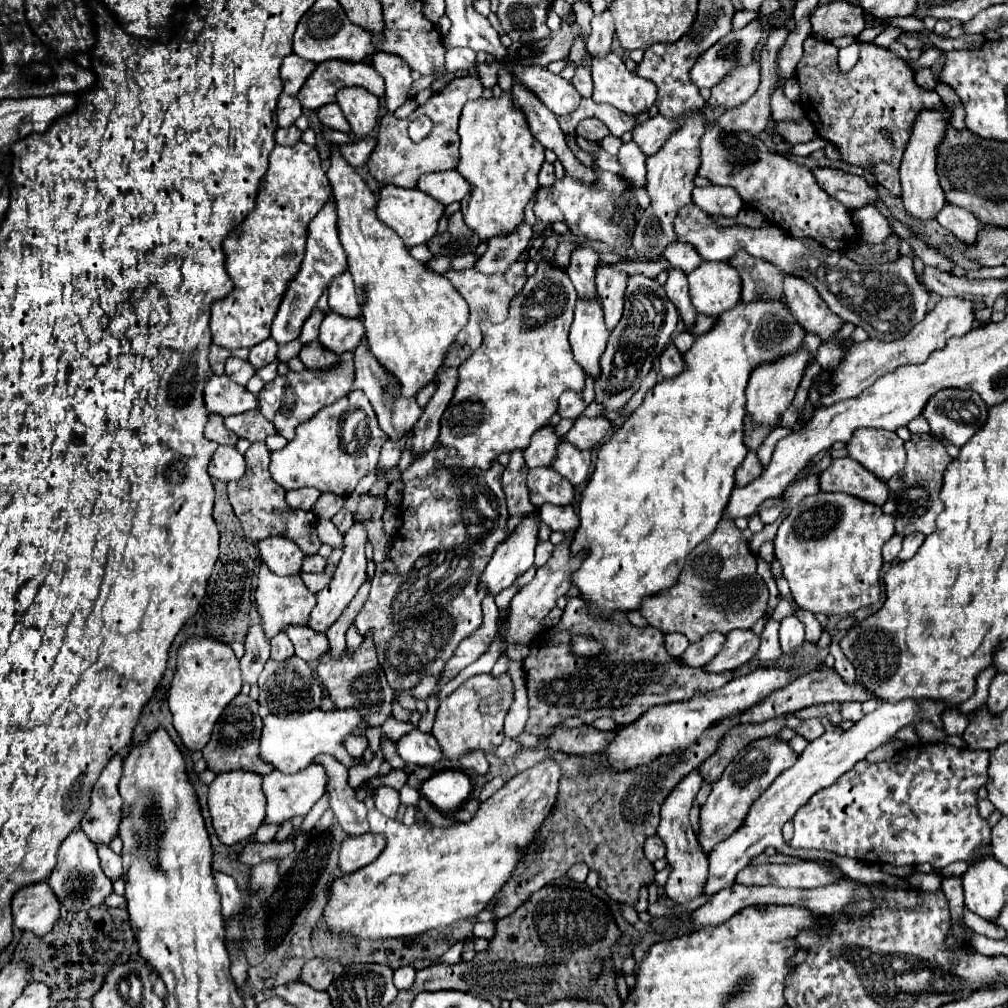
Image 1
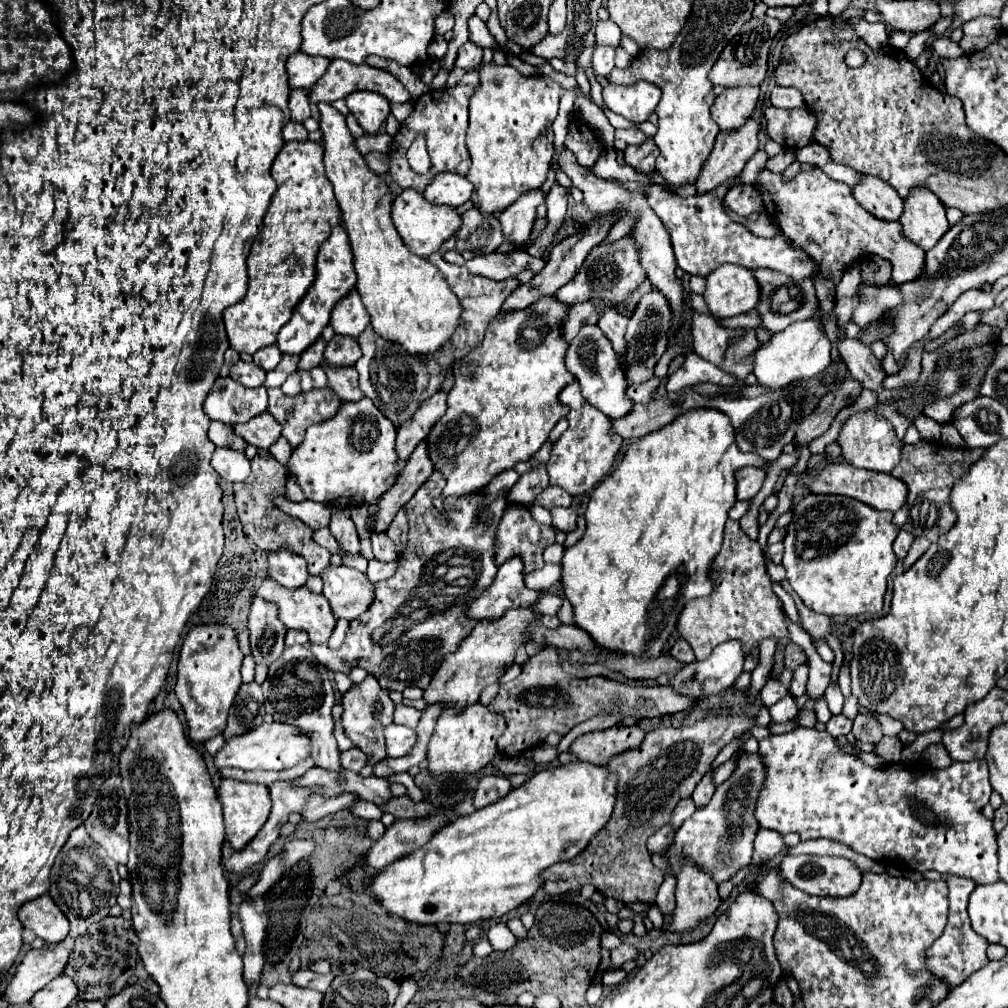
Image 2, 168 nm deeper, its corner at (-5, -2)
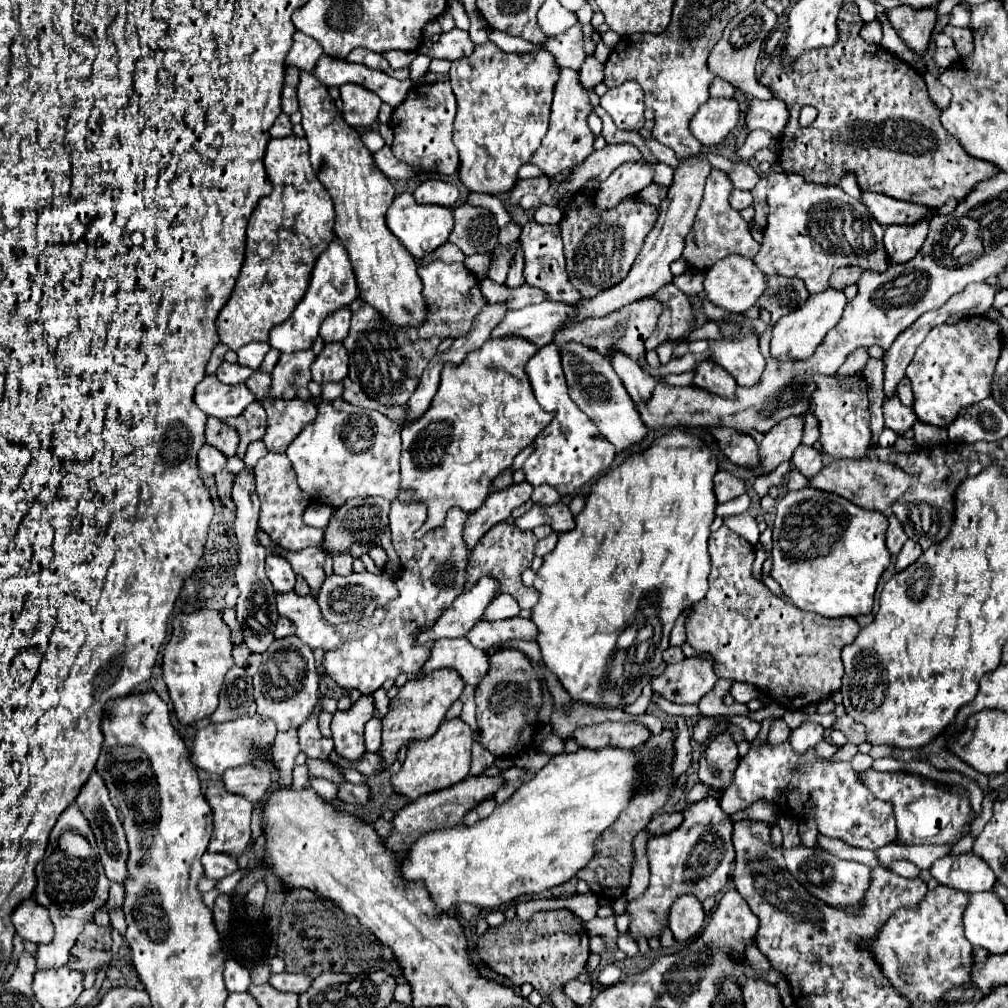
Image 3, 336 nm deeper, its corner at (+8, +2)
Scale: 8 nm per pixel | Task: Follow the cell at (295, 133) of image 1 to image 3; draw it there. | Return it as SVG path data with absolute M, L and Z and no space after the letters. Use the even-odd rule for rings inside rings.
M279 114L277 120L275 120L275 124L271 126L269 134L271 134L271 138L285 138L285 136L291 136L291 134L293 134L293 124L291 124L289 116L287 116L287 114Z

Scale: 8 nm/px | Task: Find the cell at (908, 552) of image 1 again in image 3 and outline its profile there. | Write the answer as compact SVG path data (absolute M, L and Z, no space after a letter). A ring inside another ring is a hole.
M907 540L905 542L905 546L903 546L903 550L899 552L899 556L897 556L897 562L895 562L895 568L897 568L897 572L903 572L907 566L911 566L919 556L921 556L921 548L919 548L919 544L917 542L913 542L913 540Z

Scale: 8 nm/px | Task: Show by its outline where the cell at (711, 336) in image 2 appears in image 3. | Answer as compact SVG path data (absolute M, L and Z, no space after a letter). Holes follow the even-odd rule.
M753 334L747 340L727 342L727 340L709 340L711 358L723 366L739 386L755 386L761 380L765 360L759 352L759 338Z

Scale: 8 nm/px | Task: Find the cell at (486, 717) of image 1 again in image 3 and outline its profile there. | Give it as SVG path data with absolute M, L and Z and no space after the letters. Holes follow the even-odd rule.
M461 718L445 720L429 740L415 740L409 744L407 758L401 764L401 770L395 776L391 776L393 790L401 796L407 796L409 800L417 800L423 794L443 790L447 786L461 782L469 776L473 742L473 732Z

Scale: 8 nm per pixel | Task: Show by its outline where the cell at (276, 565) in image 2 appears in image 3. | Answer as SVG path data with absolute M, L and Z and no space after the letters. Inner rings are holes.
M269 552L267 560L265 560L265 570L267 570L267 576L269 576L269 580L271 580L271 584L273 584L273 588L277 592L293 590L295 572L293 572L291 564L283 556Z

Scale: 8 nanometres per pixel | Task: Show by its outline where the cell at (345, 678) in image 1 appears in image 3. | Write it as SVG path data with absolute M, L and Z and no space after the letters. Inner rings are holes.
M361 696L347 712L335 712L331 730L333 730L335 752L339 756L343 756L349 762L355 762L365 754L363 728L367 720L371 720L373 712L375 706L371 696Z

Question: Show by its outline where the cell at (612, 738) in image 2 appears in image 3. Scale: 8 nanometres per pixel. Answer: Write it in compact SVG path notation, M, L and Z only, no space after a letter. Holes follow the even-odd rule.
M603 722L593 724L575 730L573 738L583 748L623 748L623 750L635 750L639 744L645 744L649 740L651 732L647 726L639 722Z

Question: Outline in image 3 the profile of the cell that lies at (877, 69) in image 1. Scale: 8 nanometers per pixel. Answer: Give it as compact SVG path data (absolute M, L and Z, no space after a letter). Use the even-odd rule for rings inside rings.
M849 2L839 12L839 42L835 46L803 52L793 68L781 74L779 54L775 54L767 70L761 74L759 82L773 92L773 98L781 98L789 108L787 128L783 130L783 136L779 136L779 164L783 172L801 174L811 184L839 184L841 178L851 172L863 192L879 192L895 200L915 202L929 208L941 208L949 198L963 200L979 182L995 176L999 170L963 150L957 138L941 126L941 112L931 104L923 76L883 46L867 44L859 36L861 26L863 20L857 6L855 2ZM803 106L815 106L819 112L815 122L805 128L799 124Z

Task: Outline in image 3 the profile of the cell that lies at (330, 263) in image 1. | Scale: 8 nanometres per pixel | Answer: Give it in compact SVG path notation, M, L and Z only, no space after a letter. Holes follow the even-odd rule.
M333 240L327 246L327 250L317 258L317 264L315 264L307 294L297 304L297 308L291 314L291 318L271 330L269 344L273 348L277 348L279 352L309 350L313 346L315 338L319 336L319 328L321 328L323 320L329 314L333 314L335 310L341 310L341 308L349 306L357 298L359 298L359 286L357 286L357 280L355 280L353 266L351 266L351 260L347 256L347 250L343 248L343 244L339 240Z

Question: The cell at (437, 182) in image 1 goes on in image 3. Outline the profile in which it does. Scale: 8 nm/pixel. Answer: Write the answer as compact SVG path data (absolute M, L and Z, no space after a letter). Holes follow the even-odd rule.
M425 180L413 192L419 204L437 204L445 208L453 208L459 200L459 188L445 180Z

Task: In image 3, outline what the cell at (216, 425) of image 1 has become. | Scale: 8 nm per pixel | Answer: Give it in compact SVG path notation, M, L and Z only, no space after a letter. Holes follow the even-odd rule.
M209 418L207 420L205 438L207 438L207 444L215 446L217 450L221 450L227 458L229 456L235 456L237 446L239 446L239 434L231 426L223 424L217 418Z

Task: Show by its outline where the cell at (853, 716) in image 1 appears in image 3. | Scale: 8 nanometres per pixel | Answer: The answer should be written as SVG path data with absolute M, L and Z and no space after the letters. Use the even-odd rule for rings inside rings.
M803 722L791 732L791 748L795 752L807 752L807 748L813 748L819 740L823 740L823 726L817 722Z

